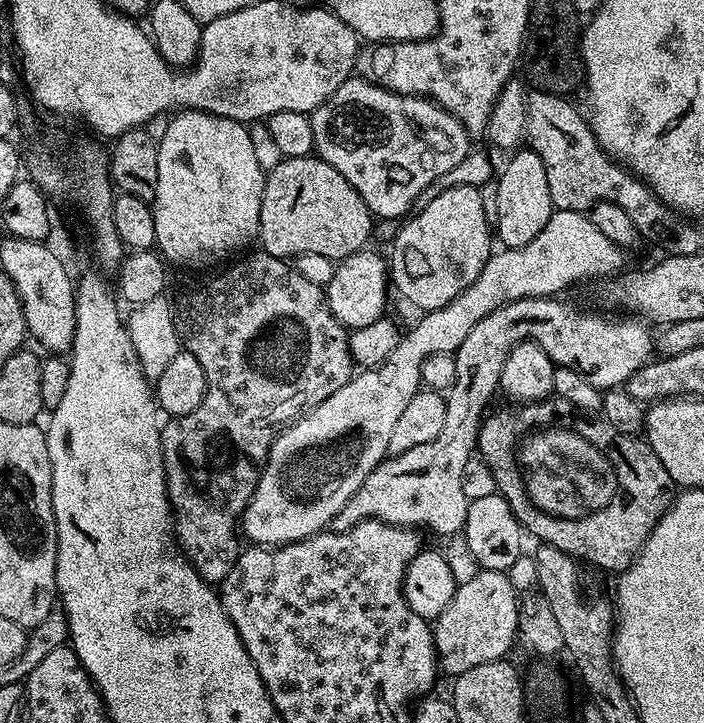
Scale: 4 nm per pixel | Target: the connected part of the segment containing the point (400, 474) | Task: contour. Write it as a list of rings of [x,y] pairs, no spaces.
[[[539,296],[538,298],[526,298],[518,302],[510,302],[506,306],[502,306],[498,310],[494,310],[494,314],[486,314],[486,318],[482,318],[482,322],[478,322],[478,326],[474,326],[474,330],[470,330],[470,335],[462,341],[462,346],[458,346],[458,350],[454,353],[456,357],[456,365],[458,366],[458,378],[454,382],[452,391],[447,393],[446,399],[448,405],[446,406],[446,422],[442,434],[438,434],[438,438],[434,438],[430,442],[422,442],[418,446],[414,446],[410,450],[406,450],[397,456],[389,455],[383,460],[376,469],[371,472],[366,478],[366,482],[362,482],[362,486],[354,494],[354,498],[350,498],[350,502],[346,502],[346,506],[342,506],[342,510],[338,510],[336,517],[332,519],[330,525],[333,532],[345,532],[354,526],[358,526],[364,520],[385,520],[387,524],[397,524],[399,528],[414,528],[417,530],[424,530],[428,527],[430,531],[437,532],[443,538],[452,538],[457,534],[463,533],[464,523],[466,522],[466,510],[468,509],[468,501],[470,499],[469,493],[464,493],[464,467],[468,464],[468,459],[471,458],[472,452],[477,451],[478,441],[480,439],[480,425],[484,423],[484,417],[489,411],[490,405],[488,403],[492,400],[492,395],[497,395],[500,386],[500,375],[502,374],[502,366],[506,366],[506,358],[510,354],[510,350],[516,344],[521,344],[524,340],[533,340],[534,343],[542,346],[547,352],[548,357],[552,363],[562,368],[573,368],[586,376],[590,383],[598,389],[607,390],[610,388],[618,388],[627,385],[628,380],[637,372],[644,364],[653,359],[654,356],[654,332],[643,319],[637,318],[632,314],[620,314],[616,321],[612,321],[608,316],[599,316],[596,312],[587,312],[584,308],[575,308],[572,304],[567,304],[566,301],[560,300],[564,298],[549,298],[547,296]]]

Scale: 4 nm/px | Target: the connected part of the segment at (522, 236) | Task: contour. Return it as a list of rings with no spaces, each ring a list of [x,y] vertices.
[[[520,150],[513,156],[516,157],[505,166],[504,173],[501,176],[499,173],[496,180],[498,186],[498,222],[494,225],[494,232],[499,243],[506,248],[526,246],[526,242],[531,242],[542,231],[542,226],[546,226],[546,222],[552,217],[554,211],[552,191],[546,182],[546,166],[542,166],[542,158],[538,158],[538,154],[531,150]]]

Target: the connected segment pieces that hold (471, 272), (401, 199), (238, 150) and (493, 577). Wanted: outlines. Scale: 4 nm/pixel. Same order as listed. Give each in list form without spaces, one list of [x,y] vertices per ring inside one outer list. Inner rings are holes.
[[[454,186],[442,190],[430,206],[409,215],[399,225],[390,244],[391,283],[395,291],[397,288],[419,310],[438,310],[458,298],[458,294],[482,274],[482,266],[486,266],[494,251],[492,240],[494,244],[493,229],[486,218],[486,210],[482,210],[480,189]]]
[[[350,78],[334,90],[332,97],[322,106],[310,113],[312,129],[314,130],[315,155],[319,156],[358,194],[362,194],[362,202],[372,211],[373,217],[380,220],[395,220],[404,218],[416,208],[416,196],[426,186],[430,186],[446,170],[454,170],[462,158],[470,151],[470,134],[448,113],[445,108],[439,108],[432,101],[422,96],[407,96],[386,90],[369,80]]]
[[[191,110],[177,111],[168,120],[166,134],[162,135],[157,146],[158,178],[155,196],[150,203],[154,214],[155,247],[169,265],[208,268],[219,260],[235,257],[239,248],[259,237],[266,168],[260,165],[256,144],[244,128],[247,127],[239,120]]]
[[[473,571],[472,577],[465,584],[457,587],[454,598],[446,610],[434,621],[436,637],[436,658],[441,669],[449,672],[449,677],[461,676],[466,670],[474,670],[474,666],[482,666],[482,662],[503,660],[508,651],[517,643],[519,630],[519,614],[521,601],[518,589],[512,584],[508,572]]]

